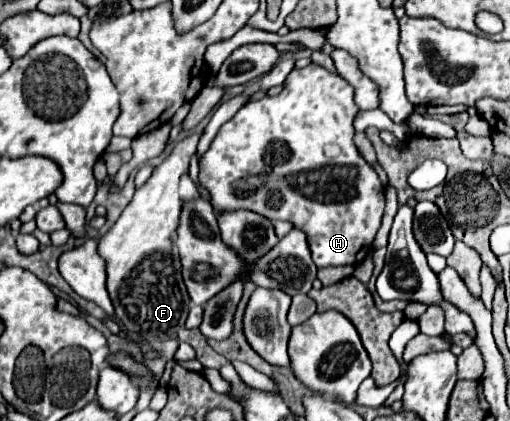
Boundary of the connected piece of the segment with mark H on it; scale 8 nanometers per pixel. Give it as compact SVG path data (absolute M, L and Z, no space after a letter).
M317 64L291 70L281 94L247 102L213 138L209 150L199 158L199 184L211 194L215 214L251 210L267 220L287 220L305 232L313 262L321 266L361 264L369 254L385 210L385 188L357 146L353 144L353 118L359 108L353 102L353 88Z

